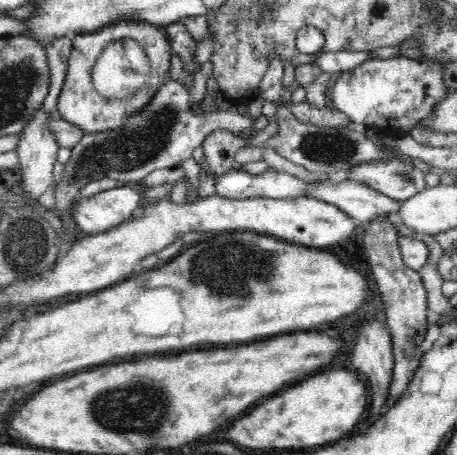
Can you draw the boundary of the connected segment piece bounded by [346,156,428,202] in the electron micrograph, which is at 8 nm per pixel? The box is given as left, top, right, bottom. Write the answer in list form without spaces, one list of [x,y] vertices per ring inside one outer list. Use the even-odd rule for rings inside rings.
[[[398,159],[371,160],[354,165],[348,172],[347,178],[357,180],[377,192],[402,202],[423,192],[426,187],[424,173],[414,165]]]

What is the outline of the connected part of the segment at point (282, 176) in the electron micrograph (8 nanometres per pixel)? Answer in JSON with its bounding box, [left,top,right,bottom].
[214,169,308,199]

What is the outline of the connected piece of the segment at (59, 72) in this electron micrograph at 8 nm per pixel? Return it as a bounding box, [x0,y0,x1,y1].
[43,36,72,119]

